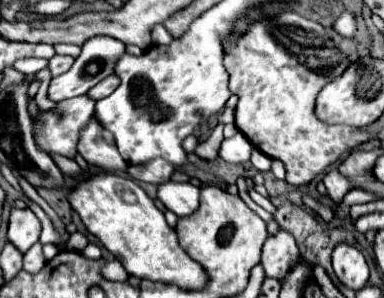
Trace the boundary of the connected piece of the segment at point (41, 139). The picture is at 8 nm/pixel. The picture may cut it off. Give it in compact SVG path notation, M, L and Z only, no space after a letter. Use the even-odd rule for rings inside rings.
M78 96L62 100L54 110L40 110L32 116L32 132L38 150L54 156L76 156L76 144L82 128L94 116L94 100L90 96Z

